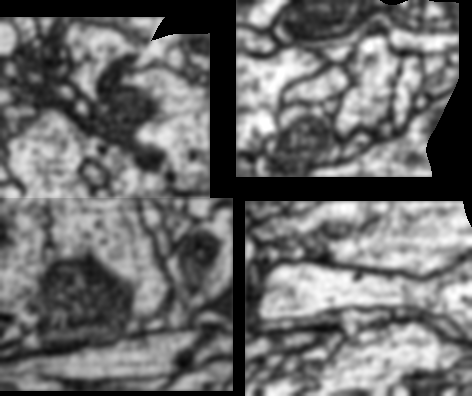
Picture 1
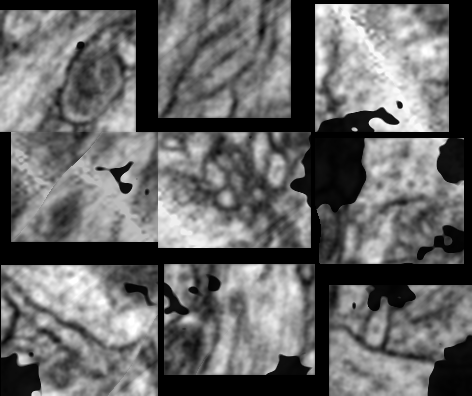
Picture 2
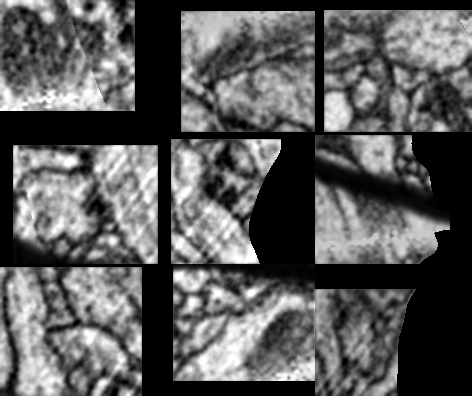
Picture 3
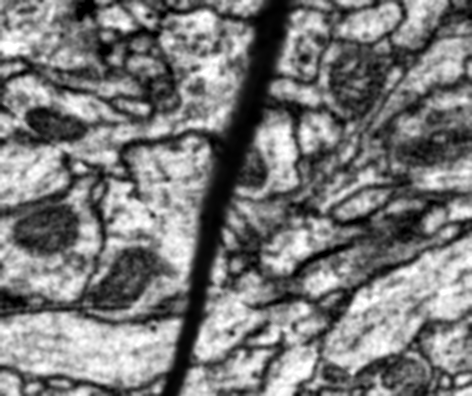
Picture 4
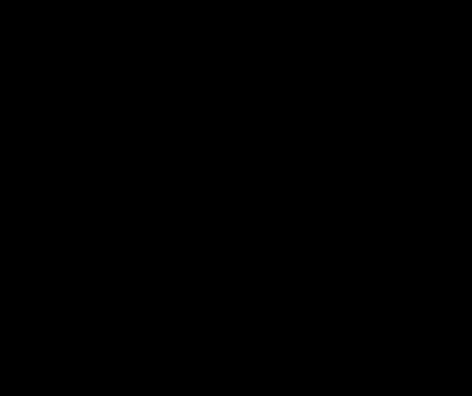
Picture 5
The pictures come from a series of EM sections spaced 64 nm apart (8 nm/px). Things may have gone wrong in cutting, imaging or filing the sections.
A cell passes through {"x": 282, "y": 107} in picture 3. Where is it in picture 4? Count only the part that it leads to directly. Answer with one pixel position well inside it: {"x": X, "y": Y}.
{"x": 42, "y": 247}

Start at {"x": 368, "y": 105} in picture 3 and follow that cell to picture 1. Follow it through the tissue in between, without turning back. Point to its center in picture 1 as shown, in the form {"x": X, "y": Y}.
{"x": 8, "y": 69}

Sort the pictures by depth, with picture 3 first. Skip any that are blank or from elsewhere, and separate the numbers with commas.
3, 1, 2, 4

